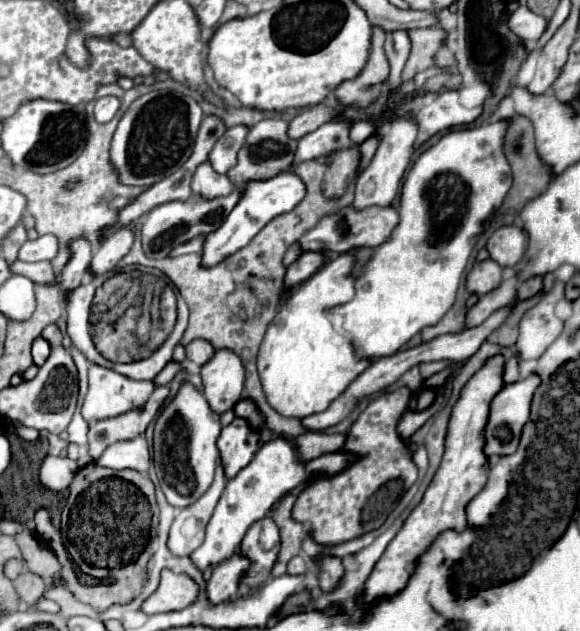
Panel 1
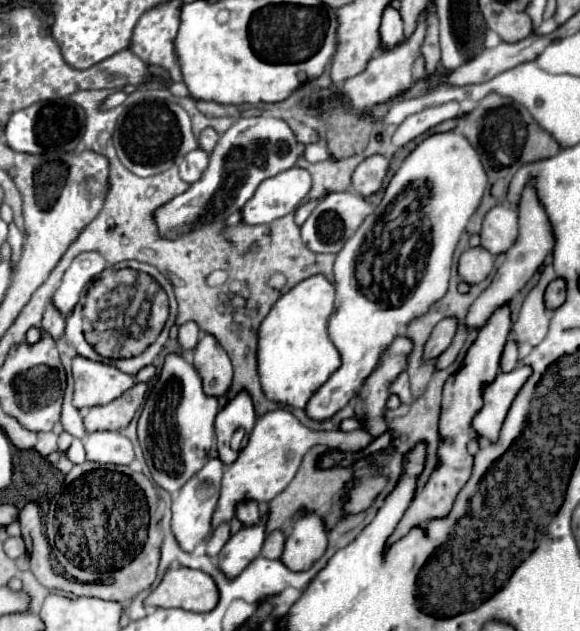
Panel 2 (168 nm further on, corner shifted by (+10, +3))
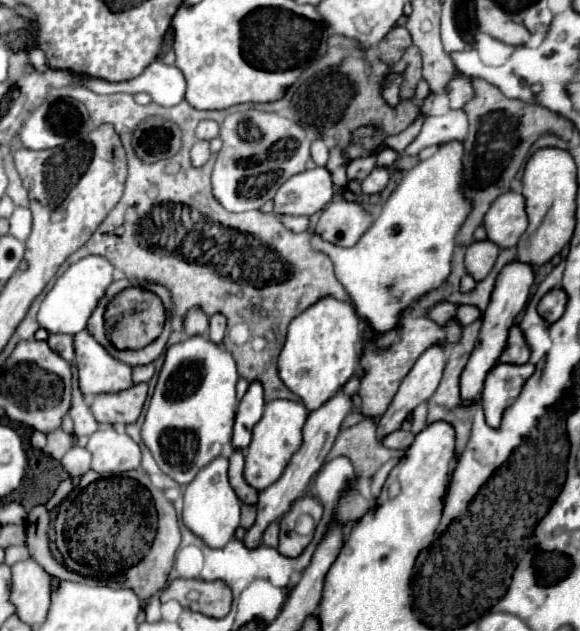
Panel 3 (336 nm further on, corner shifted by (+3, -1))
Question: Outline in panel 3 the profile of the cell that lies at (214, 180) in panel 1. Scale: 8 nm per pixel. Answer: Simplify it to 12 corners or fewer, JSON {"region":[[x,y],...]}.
{"region":[[208,142],[192,146],[192,166],[204,166],[210,158]]}

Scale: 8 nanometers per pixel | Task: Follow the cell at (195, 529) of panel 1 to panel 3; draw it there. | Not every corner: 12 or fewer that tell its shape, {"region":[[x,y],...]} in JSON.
{"region":[[216,458],[186,486],[182,522],[208,548],[240,524],[228,460]]}

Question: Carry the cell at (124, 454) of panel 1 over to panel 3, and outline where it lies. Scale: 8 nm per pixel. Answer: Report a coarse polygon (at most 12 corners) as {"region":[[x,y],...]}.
{"region":[[98,430],[86,446],[92,470],[116,474],[140,466],[140,448],[124,432]]}

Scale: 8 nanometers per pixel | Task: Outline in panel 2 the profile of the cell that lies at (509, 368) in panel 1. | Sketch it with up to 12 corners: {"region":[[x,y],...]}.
{"region":[[509,338],[501,354],[501,370],[517,366],[517,342]]}

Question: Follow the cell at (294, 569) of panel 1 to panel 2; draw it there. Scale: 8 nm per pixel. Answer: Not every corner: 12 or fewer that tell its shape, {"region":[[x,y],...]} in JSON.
{"region":[[273,530],[263,542],[265,558],[279,558],[285,546],[285,534]]}

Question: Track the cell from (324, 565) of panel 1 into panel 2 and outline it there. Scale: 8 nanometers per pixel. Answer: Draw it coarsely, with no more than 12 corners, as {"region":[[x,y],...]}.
{"region":[[299,510],[281,562],[305,570],[327,548],[323,518]]}

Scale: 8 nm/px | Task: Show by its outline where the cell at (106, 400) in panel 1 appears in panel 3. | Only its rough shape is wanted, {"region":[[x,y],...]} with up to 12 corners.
{"region":[[86,330],[74,338],[84,396],[130,388],[132,368]]}

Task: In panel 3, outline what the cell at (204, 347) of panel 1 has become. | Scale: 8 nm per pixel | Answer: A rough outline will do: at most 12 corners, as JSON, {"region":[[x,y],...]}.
{"region":[[198,308],[184,318],[188,336],[204,336],[208,332],[208,316]]}

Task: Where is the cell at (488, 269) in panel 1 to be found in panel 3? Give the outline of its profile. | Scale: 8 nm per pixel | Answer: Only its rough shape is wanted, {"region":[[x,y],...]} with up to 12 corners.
{"region":[[490,240],[472,242],[466,250],[466,270],[480,282],[498,258]]}

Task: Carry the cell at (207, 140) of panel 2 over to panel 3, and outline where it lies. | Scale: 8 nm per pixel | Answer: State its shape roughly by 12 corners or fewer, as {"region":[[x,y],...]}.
{"region":[[204,120],[196,128],[198,140],[212,140],[220,126],[214,120]]}

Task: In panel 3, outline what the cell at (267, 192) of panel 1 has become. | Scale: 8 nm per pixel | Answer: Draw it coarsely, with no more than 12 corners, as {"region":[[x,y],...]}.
{"region":[[326,168],[300,172],[274,196],[274,214],[310,216],[334,196]]}

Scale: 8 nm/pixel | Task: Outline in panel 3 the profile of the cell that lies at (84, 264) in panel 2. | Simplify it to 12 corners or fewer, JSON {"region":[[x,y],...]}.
{"region":[[102,256],[72,264],[46,294],[38,322],[78,334],[112,282]]}

